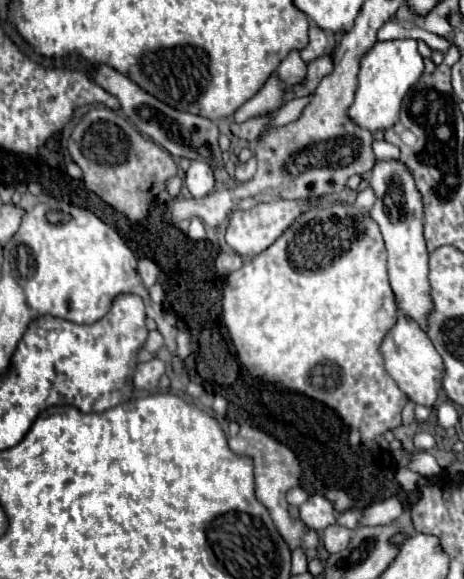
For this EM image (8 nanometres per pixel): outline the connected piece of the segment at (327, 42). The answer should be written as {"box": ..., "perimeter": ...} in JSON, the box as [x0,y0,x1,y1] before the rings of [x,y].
{"box":[301,27,335,63],"perimeter":[[[311,27],[309,29],[309,45],[301,51],[301,59],[305,63],[311,63],[317,57],[331,55],[335,49],[335,37],[331,31],[325,31],[321,27]]]}

